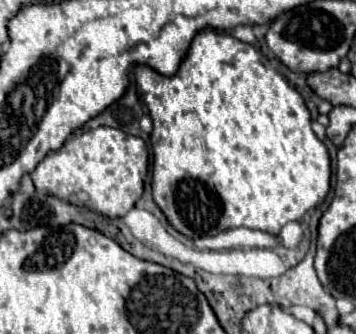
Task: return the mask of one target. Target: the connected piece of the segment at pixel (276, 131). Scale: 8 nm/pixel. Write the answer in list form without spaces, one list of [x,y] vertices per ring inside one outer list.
[[[203,28],[173,76],[161,76],[143,64],[137,64],[133,74],[137,96],[153,120],[153,200],[179,234],[187,238],[215,236],[237,226],[279,234],[287,222],[301,220],[327,196],[329,152],[311,130],[305,100],[251,44],[227,32]]]

